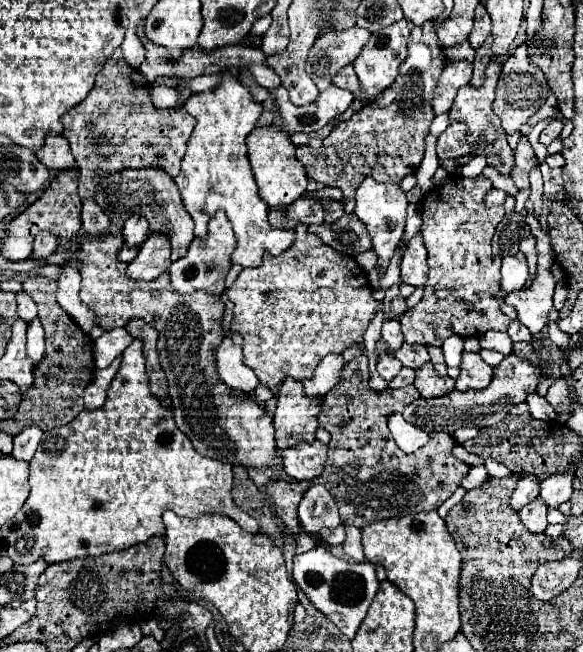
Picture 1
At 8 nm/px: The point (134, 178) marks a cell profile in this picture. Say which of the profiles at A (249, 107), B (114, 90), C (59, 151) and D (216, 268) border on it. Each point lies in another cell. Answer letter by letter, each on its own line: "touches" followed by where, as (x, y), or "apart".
A: touches (184, 206)
B: touches (133, 168)
C: apart
D: touches (186, 252)

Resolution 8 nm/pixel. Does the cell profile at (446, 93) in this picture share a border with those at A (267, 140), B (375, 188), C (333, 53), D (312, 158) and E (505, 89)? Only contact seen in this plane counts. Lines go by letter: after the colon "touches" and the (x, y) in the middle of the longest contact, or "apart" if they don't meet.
A: apart
B: apart
C: apart
D: touches (435, 87)
E: apart

